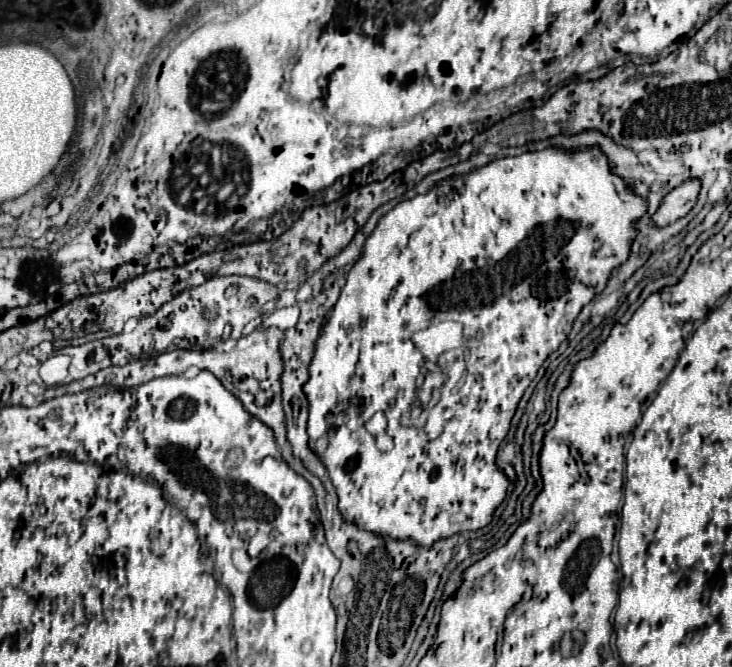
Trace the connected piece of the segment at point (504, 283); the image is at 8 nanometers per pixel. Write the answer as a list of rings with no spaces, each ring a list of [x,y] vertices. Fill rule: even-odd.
[[[594,147],[588,151],[578,151],[578,153],[562,153],[558,149],[544,149],[544,151],[534,151],[534,153],[524,153],[518,157],[506,157],[506,159],[496,159],[488,163],[486,167],[452,177],[448,181],[442,181],[438,187],[434,187],[428,195],[416,195],[410,201],[398,203],[390,213],[386,213],[374,233],[368,237],[364,245],[362,257],[354,263],[354,267],[348,273],[346,285],[340,293],[340,299],[330,313],[320,339],[316,341],[316,353],[310,363],[310,381],[304,385],[304,393],[308,395],[310,401],[310,417],[308,417],[308,437],[310,437],[310,447],[314,453],[318,453],[320,461],[326,465],[326,471],[334,483],[334,489],[338,493],[338,509],[346,517],[346,521],[354,521],[358,527],[382,533],[392,539],[412,539],[418,545],[432,545],[434,541],[442,537],[450,537],[458,531],[468,531],[468,529],[482,529],[484,525],[490,523],[494,509],[504,501],[506,497],[506,487],[508,479],[502,475],[502,471],[496,469],[496,451],[498,445],[502,443],[510,419],[516,411],[516,405],[530,385],[532,377],[540,369],[540,365],[546,361],[546,357],[558,349],[558,345],[568,337],[574,319],[578,317],[580,309],[594,297],[598,295],[620,263],[626,261],[630,253],[630,243],[636,237],[634,231],[634,221],[646,213],[646,201],[642,197],[630,193],[626,189],[626,183],[610,173],[606,157]],[[442,321],[460,321],[466,325],[466,339],[468,339],[468,357],[466,362],[464,356],[456,356],[456,353],[463,352],[462,347],[448,349],[438,358],[442,366],[448,370],[448,378],[440,386],[440,401],[436,403],[434,409],[428,415],[428,421],[424,423],[422,429],[416,427],[406,427],[400,423],[400,417],[410,411],[412,401],[416,399],[416,379],[420,375],[420,367],[424,358],[422,351],[412,341],[412,335],[420,329],[438,325]],[[384,411],[388,417],[388,435],[394,439],[394,449],[390,453],[380,453],[376,449],[376,439],[366,431],[366,421],[376,413]]]

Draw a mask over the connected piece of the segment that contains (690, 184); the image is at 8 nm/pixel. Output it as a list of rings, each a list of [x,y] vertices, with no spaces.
[[[690,179],[690,181],[684,181],[674,191],[670,191],[668,195],[664,195],[658,211],[652,215],[652,225],[666,227],[676,219],[684,217],[694,207],[698,191],[700,191],[700,181]]]

